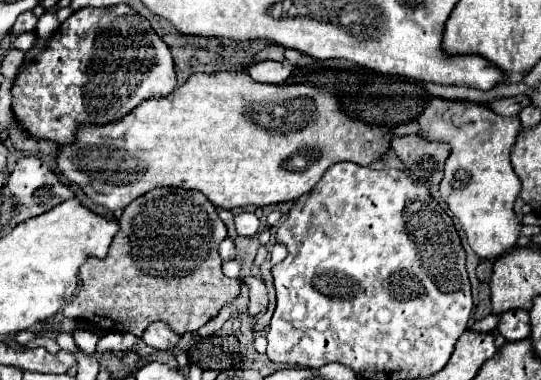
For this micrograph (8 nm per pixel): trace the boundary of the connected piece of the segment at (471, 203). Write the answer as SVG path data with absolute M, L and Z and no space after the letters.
M431 98L417 122L423 138L441 140L451 146L439 194L455 218L459 218L471 250L479 258L491 260L515 248L523 228L513 212L521 182L511 166L509 152L521 130L519 116L503 118L483 104Z

